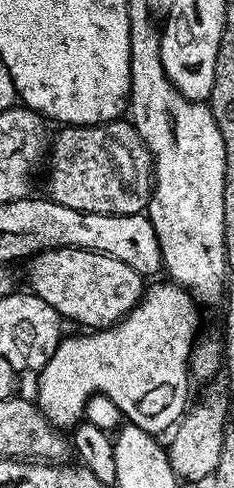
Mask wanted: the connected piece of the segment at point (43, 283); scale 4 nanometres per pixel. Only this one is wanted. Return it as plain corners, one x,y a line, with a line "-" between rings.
73,246
57,250
43,250
41,254
33,254
27,259
28,284
27,289
46,300
50,307
57,310
60,317
69,322
81,322
84,328
103,328
115,326
140,303
145,294
145,279
130,264
122,264
122,260
114,260
109,254
99,254
93,250
79,250

